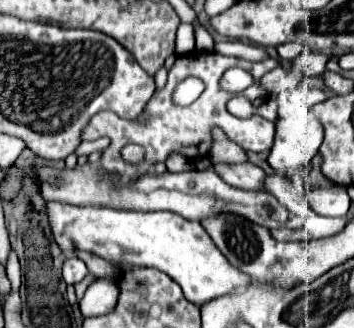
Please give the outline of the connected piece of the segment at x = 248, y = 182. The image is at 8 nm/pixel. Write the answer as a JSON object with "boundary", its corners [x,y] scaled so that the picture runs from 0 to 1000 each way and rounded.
{"boundary":[[[715,497],[681,503],[607,503],[607,521],[636,546],[653,570],[692,576],[692,582],[749,582],[749,521]]]}

